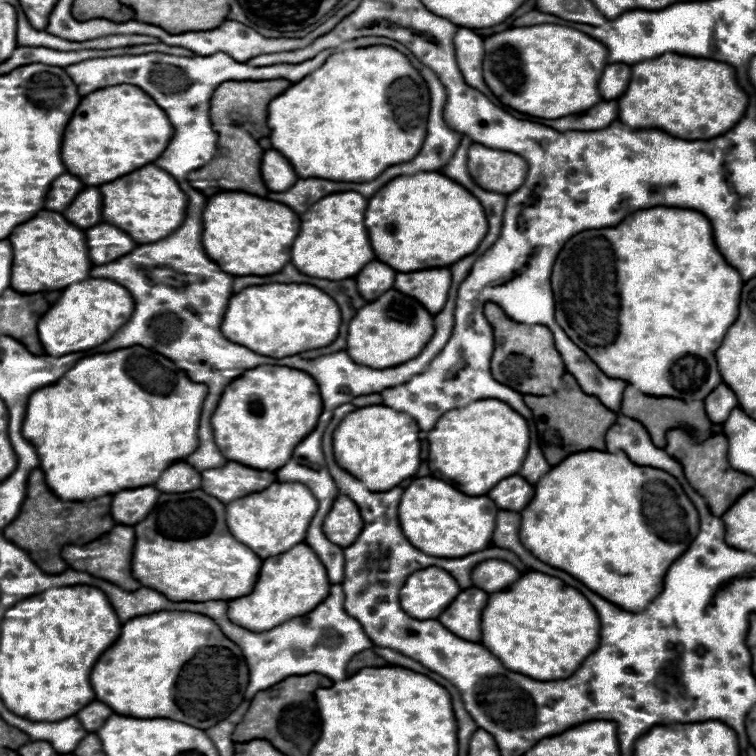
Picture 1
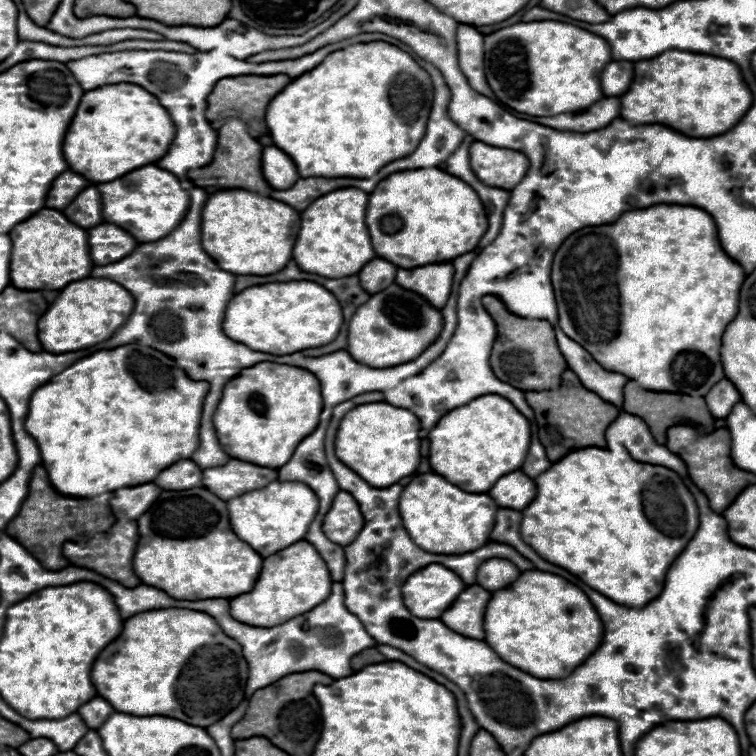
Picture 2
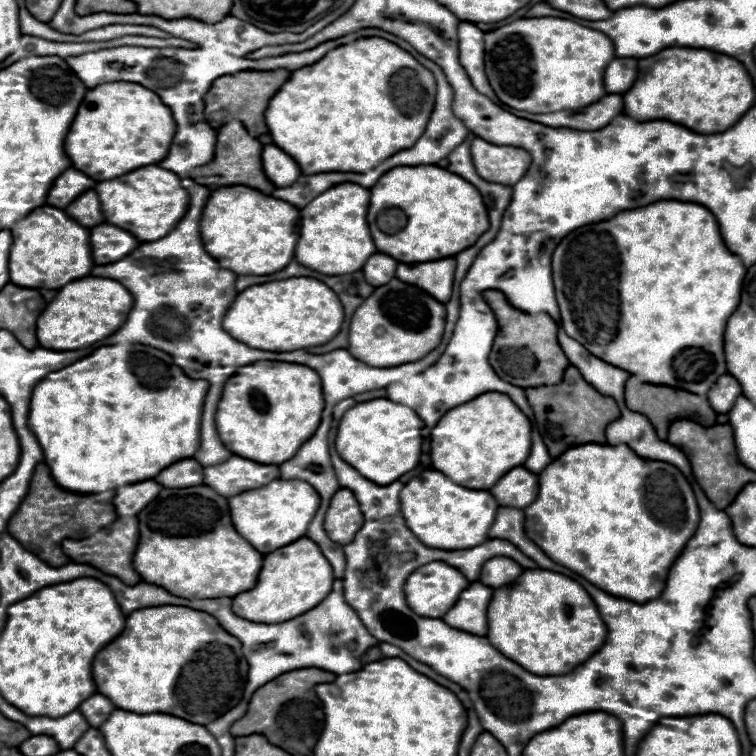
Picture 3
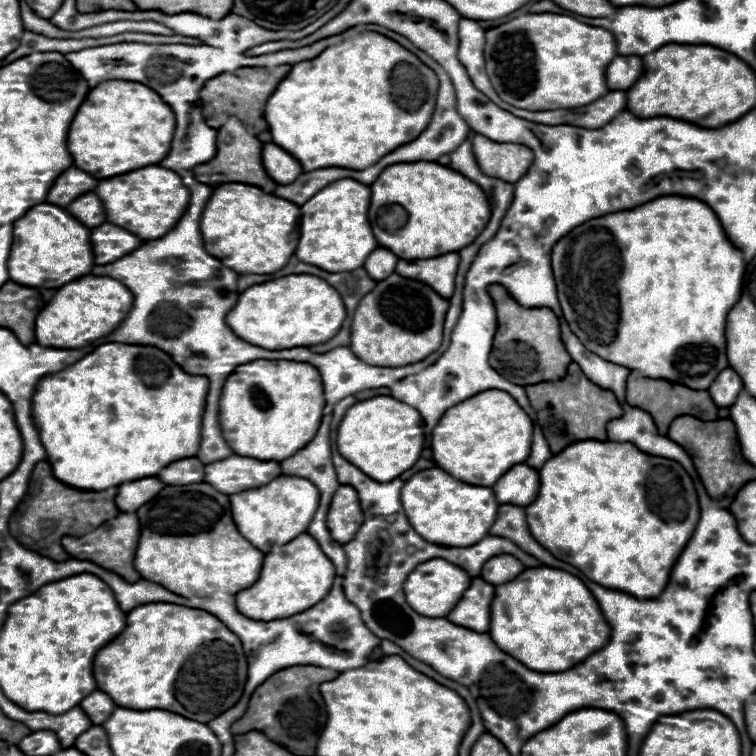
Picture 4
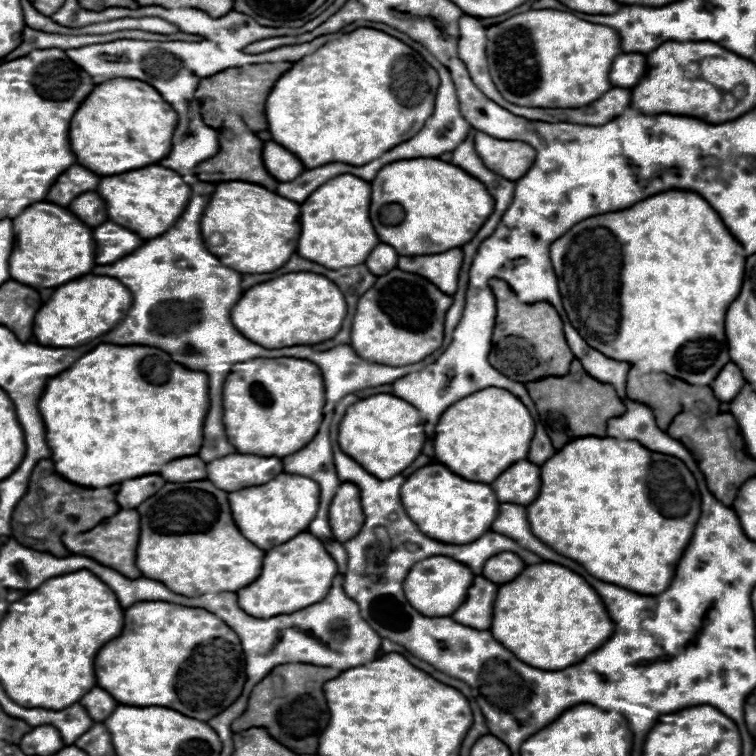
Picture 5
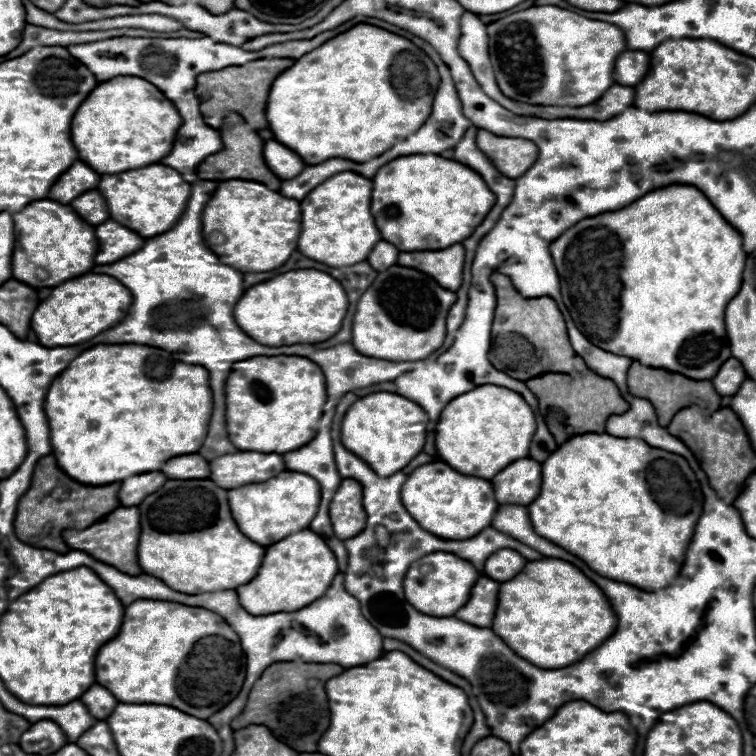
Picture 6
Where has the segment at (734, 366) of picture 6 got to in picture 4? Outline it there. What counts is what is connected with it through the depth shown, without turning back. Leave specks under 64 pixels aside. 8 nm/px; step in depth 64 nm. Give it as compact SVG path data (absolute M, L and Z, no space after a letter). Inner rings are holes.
M728 366L724 368L724 372L720 372L720 376L710 384L708 392L712 396L712 400L720 406L720 408L726 408L726 406L732 406L736 396L740 394L740 390L744 388L740 376Z

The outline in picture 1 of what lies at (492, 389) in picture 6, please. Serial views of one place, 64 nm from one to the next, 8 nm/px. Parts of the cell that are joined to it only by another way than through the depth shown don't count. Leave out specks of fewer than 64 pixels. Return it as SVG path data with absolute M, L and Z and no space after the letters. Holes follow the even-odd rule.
M484 398L484 400L470 402L464 408L446 412L436 422L436 426L428 432L428 442L430 442L428 466L430 466L431 475L434 478L450 482L454 488L458 488L460 492L464 492L468 496L484 496L502 478L518 474L518 470L526 458L526 452L528 452L530 430L528 430L528 422L516 410L508 408L508 404L504 404L498 398Z

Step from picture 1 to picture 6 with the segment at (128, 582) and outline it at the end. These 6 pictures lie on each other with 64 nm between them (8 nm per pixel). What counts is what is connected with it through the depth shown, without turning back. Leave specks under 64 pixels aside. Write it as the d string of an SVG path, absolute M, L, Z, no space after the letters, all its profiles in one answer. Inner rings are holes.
M130 506L130 508L116 508L114 512L110 512L108 516L100 518L98 522L94 522L92 526L78 530L78 532L64 532L62 534L66 544L70 548L76 550L84 550L86 554L90 554L92 558L110 564L126 574L142 574L142 568L138 566L138 536L140 536L140 512L138 506Z

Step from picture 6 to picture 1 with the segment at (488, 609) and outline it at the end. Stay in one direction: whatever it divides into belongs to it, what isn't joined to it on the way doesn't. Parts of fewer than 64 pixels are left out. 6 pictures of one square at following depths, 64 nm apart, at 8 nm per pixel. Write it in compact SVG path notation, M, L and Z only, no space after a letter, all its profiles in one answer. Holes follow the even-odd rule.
M466 588L438 616L438 622L464 640L480 642L482 640L480 620L482 620L482 610L488 602L488 596L490 594L480 590L480 588Z

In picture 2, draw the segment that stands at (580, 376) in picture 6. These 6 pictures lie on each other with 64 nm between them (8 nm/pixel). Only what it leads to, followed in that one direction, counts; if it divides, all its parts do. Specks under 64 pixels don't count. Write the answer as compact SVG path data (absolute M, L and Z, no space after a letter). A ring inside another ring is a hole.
M574 374L574 384L572 388L558 388L558 390L552 390L552 392L526 392L526 402L534 408L534 414L536 414L536 422L538 422L538 436L540 436L540 442L544 444L546 448L546 454L550 458L550 462L556 462L560 460L562 456L566 456L570 452L570 438L574 442L574 448L586 448L586 446L600 446L604 448L606 446L606 438L604 438L604 432L606 428L618 418L618 408L606 400L602 400L598 394L586 390L582 386L580 380L576 380L576 374Z

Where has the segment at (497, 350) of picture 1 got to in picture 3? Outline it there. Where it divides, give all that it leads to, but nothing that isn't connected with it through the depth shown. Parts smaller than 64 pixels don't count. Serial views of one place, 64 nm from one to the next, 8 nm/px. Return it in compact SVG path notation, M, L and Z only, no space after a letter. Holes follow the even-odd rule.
M486 290L484 298L490 304L490 308L494 310L494 316L498 322L498 334L494 338L494 346L490 352L490 366L494 368L494 372L502 380L506 380L514 386L520 386L520 388L558 384L564 376L564 370L570 364L570 360L566 358L566 354L562 352L562 348L558 344L558 336L556 336L558 324L548 314L532 316L532 314L526 314L526 312L514 308L500 290ZM530 352L534 354L536 362L530 360L532 358Z

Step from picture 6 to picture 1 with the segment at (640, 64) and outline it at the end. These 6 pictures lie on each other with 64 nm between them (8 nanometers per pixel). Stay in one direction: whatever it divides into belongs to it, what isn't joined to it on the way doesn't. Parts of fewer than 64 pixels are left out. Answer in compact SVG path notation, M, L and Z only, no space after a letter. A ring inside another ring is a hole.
M608 64L600 78L600 96L604 100L614 100L622 96L628 88L632 76L632 66L628 64Z

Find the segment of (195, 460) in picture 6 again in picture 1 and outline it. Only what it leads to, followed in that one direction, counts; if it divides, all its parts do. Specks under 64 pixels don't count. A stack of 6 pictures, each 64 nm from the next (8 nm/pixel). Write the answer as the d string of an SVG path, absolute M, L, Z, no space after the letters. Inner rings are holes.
M186 462L172 464L172 468L160 474L160 480L156 480L154 486L160 492L190 492L200 488L200 472Z

